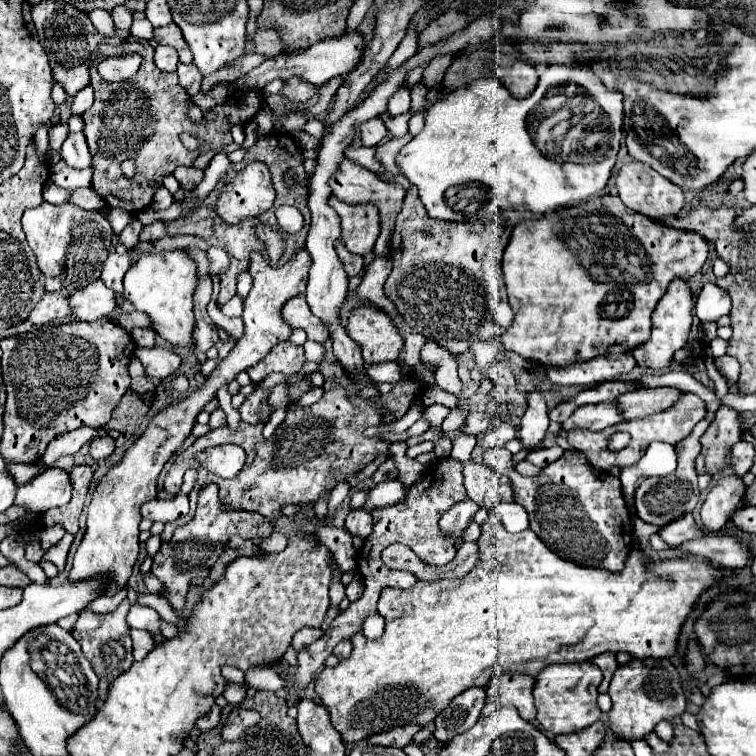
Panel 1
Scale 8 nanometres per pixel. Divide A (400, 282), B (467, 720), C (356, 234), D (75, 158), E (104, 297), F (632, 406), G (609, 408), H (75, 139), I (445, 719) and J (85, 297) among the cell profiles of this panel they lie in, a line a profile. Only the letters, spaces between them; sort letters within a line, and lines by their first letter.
A
B I
C
D H
E J
F
G

